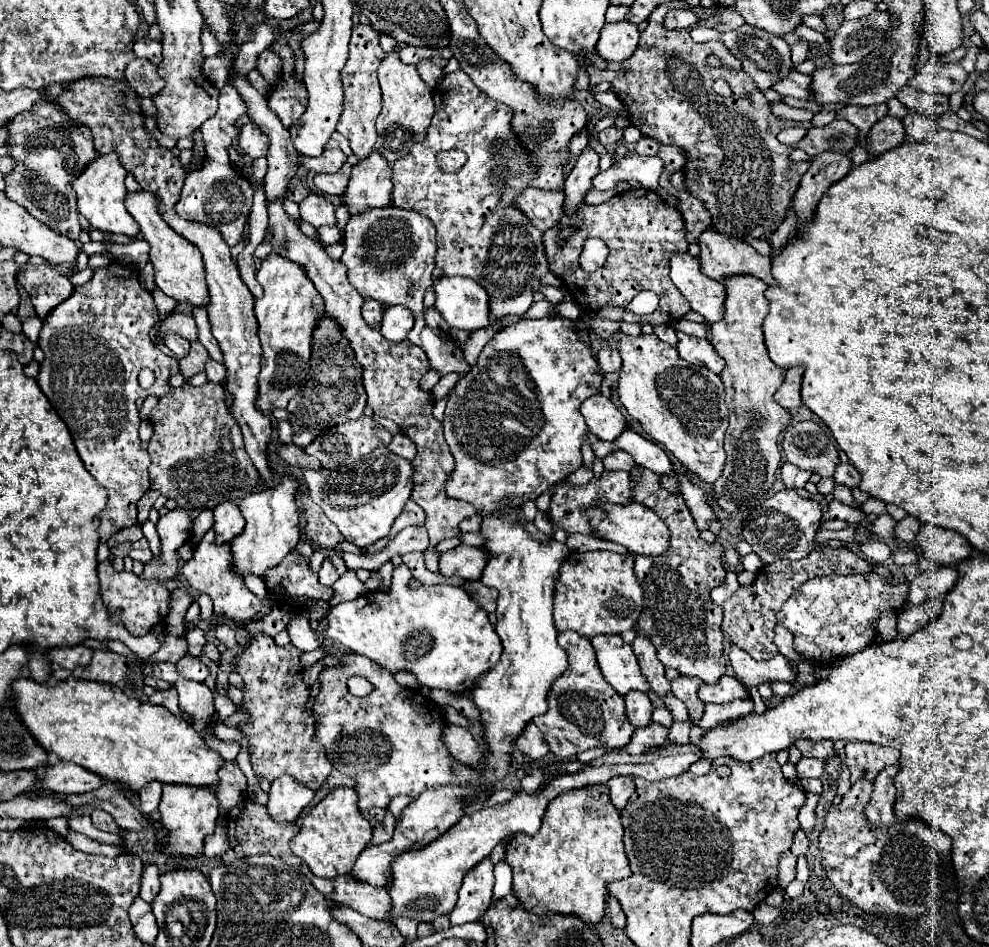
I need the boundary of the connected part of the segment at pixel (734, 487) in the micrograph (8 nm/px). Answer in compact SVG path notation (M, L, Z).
M728 275L724 279L724 319L710 325L710 343L726 361L720 377L726 391L730 425L724 437L726 463L720 479L714 483L714 491L718 505L728 513L736 513L742 505L754 505L768 493L776 479L776 469L782 463L778 437L790 425L790 413L772 397L784 381L784 369L770 361L764 345L762 321L770 305L764 297L766 287L762 279L752 275Z

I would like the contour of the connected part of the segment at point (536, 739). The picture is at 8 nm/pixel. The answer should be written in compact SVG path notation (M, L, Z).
M532 721L514 739L514 745L516 745L516 749L520 749L524 755L528 755L532 759L540 759L540 757L544 757L548 753L548 745L546 745L542 733L534 727Z

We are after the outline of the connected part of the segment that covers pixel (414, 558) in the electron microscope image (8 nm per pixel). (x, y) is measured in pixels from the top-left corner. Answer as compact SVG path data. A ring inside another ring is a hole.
M412 552L402 556L403 563L406 564L414 577L422 585L446 584L452 586L462 586L464 579L460 577L444 577L436 573L431 573L425 567L423 552Z

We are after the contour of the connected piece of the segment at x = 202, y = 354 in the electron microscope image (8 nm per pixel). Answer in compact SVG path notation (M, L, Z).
M196 339L196 341L192 341L192 347L190 347L188 357L184 357L180 361L180 373L184 375L184 379L188 379L188 377L192 377L196 373L202 373L204 367L206 367L206 361L210 361L210 359L212 357L208 355L206 347L200 345L198 339Z

